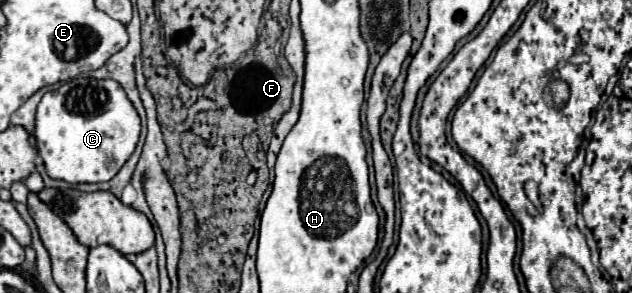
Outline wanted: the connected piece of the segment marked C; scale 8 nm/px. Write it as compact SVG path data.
M74 78L64 82L58 90L46 92L36 110L36 128L34 138L38 154L44 160L46 172L54 180L64 180L68 184L84 182L106 182L116 176L122 164L130 158L138 144L140 136L140 118L124 94L118 82L112 80L94 80L94 78Z

